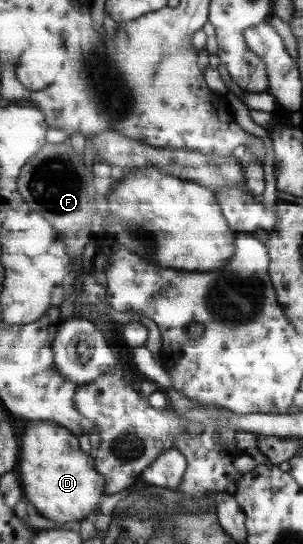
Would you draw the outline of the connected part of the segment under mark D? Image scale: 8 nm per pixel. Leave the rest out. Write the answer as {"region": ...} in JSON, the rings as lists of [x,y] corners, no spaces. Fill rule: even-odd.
{"region":[[[39,421],[31,427],[22,423],[20,445],[23,451],[17,469],[23,473],[25,493],[39,513],[55,521],[57,528],[78,526],[81,521],[92,520],[91,515],[99,509],[101,497],[106,495],[106,477],[100,474],[96,459],[79,447],[79,437],[51,421]]]}

